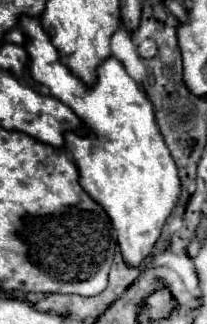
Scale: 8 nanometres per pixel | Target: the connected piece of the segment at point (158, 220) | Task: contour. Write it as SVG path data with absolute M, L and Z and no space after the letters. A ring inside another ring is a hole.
M22 17L20 27L28 37L24 47L30 55L32 77L46 85L50 93L66 103L90 129L88 137L66 133L66 151L78 167L78 181L84 191L100 203L112 219L126 265L138 267L152 253L182 193L178 169L158 131L152 103L116 57L108 57L106 63L98 67L98 83L86 87L58 61L58 51L38 19Z

